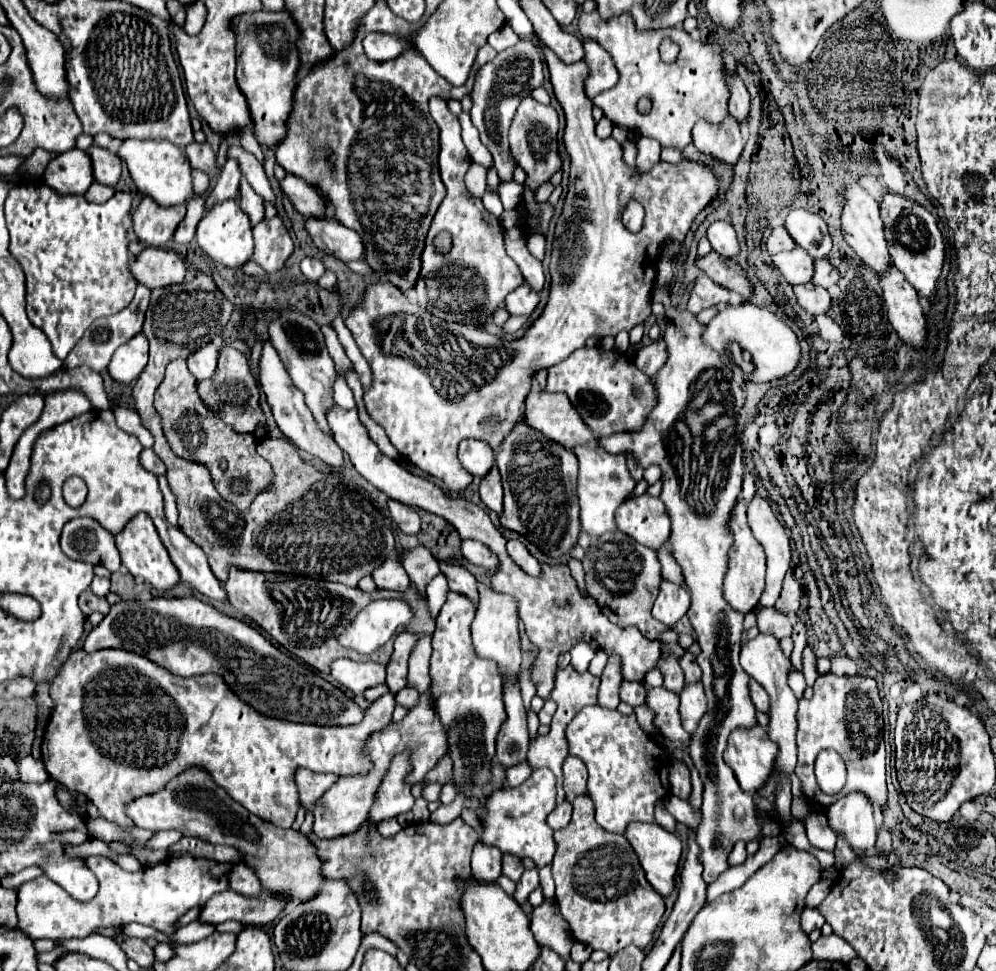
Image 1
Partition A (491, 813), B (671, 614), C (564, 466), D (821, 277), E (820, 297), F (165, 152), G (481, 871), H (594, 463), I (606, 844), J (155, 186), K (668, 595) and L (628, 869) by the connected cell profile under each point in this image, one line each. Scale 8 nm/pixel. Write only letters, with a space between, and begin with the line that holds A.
A
B K
C
D
E
F J
G
H
I L

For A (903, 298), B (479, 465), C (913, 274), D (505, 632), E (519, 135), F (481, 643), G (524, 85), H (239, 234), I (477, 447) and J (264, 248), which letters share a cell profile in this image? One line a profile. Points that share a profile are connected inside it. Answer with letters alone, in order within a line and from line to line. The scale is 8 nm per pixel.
A
B I
C
D F
E
G
H
J

